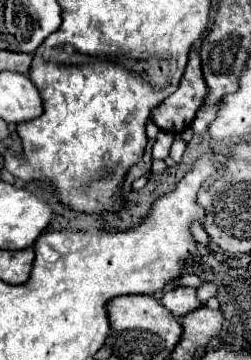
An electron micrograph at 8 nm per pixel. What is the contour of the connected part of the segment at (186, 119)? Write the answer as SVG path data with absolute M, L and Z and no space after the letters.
M189 51L189 63L179 83L179 89L153 109L151 119L159 129L179 135L193 123L195 113L203 105L205 97L207 83L201 73L199 55L197 51Z

